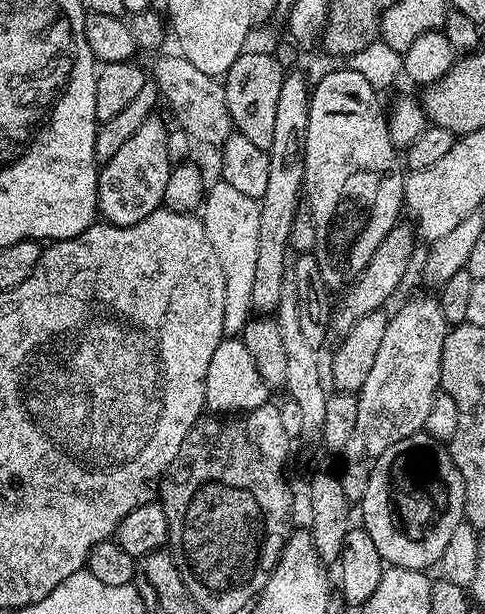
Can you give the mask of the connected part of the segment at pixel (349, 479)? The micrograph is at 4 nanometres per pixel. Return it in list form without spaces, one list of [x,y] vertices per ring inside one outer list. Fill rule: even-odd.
[[[414,296],[406,300],[398,308],[395,316],[386,321],[384,338],[380,341],[380,350],[376,353],[376,363],[364,381],[364,386],[357,392],[358,409],[356,410],[356,427],[344,450],[340,453],[342,472],[337,473],[340,487],[351,502],[360,502],[364,498],[364,490],[368,488],[370,471],[376,466],[376,458],[388,450],[388,446],[396,446],[404,438],[423,431],[428,418],[428,410],[432,407],[432,398],[440,390],[440,358],[444,350],[444,338],[448,325],[440,310],[437,299],[430,296]]]

